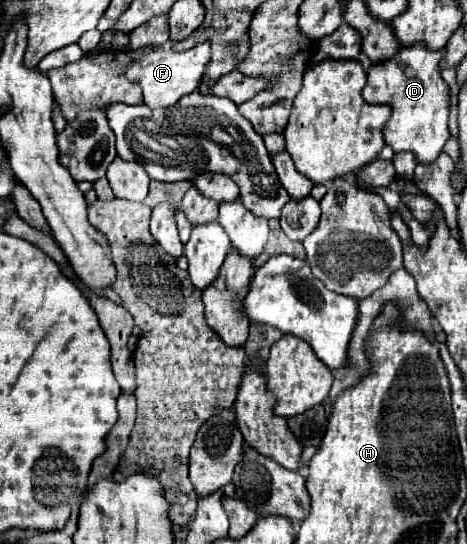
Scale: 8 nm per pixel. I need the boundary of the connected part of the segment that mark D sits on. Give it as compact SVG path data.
M419 43L411 47L400 47L392 59L370 65L368 83L362 91L368 103L388 103L392 107L392 117L384 127L386 145L390 145L396 153L416 153L418 163L432 163L450 139L450 87L442 79L438 65L445 53L444 48L432 51Z

